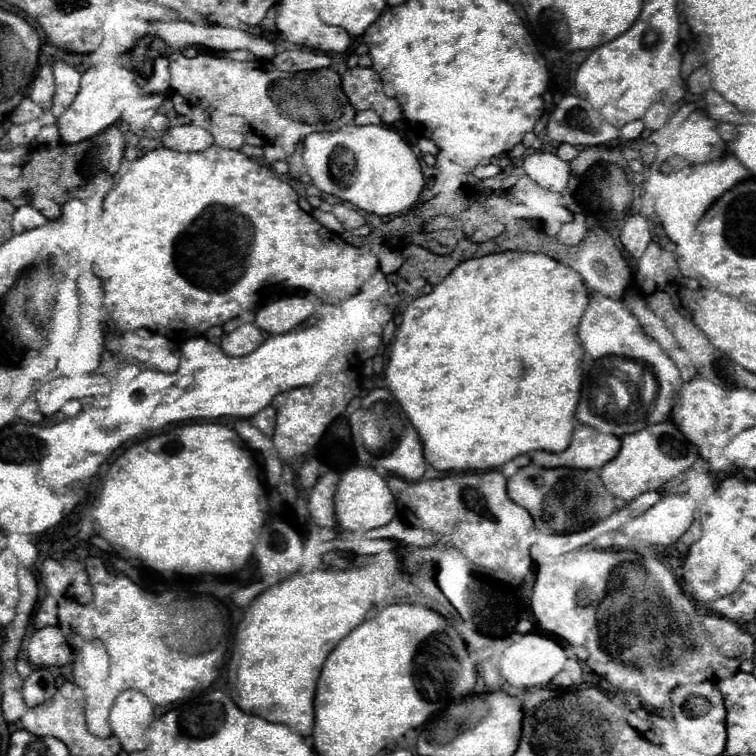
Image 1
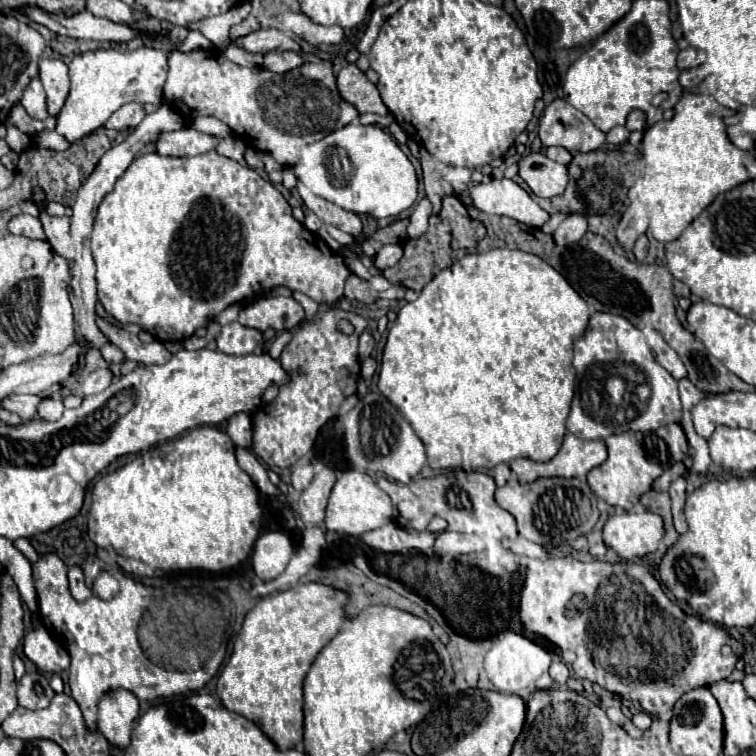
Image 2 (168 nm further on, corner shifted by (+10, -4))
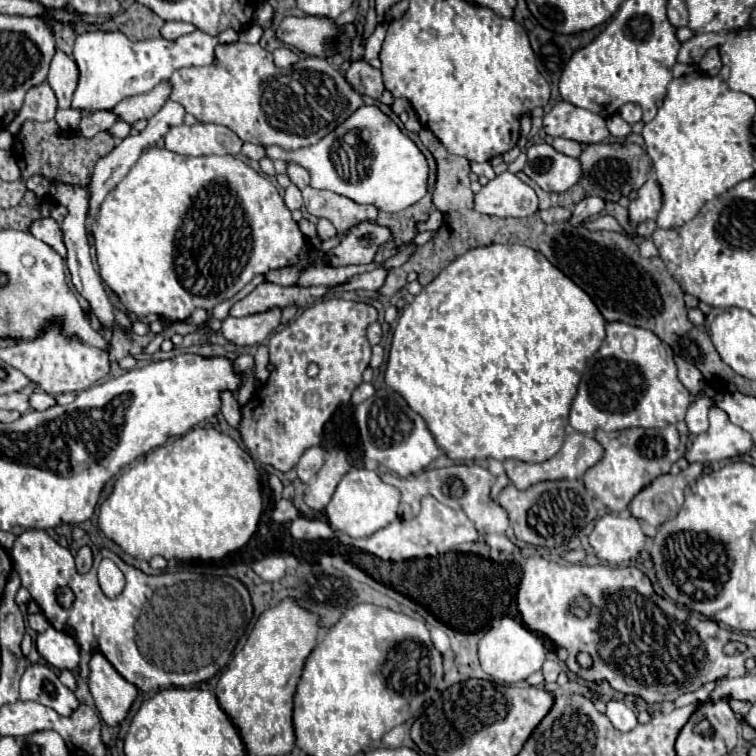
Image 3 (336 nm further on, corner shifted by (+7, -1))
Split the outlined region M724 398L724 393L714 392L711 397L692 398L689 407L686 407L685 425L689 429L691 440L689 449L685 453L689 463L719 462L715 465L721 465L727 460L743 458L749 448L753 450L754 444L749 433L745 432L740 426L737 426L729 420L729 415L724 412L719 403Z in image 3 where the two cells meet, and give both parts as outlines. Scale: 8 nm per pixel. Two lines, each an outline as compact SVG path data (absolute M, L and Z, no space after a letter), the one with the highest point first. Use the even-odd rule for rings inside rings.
M714 392L710 400L713 402L708 412L709 426L705 432L693 436L689 442L689 449L685 453L689 463L704 463L709 465L708 462L719 462L715 465L721 465L727 460L735 460L736 458L743 458L745 452L749 452L749 448L753 450L754 444L749 433L745 432L740 426L737 426L729 420L729 415L724 412L719 403L724 398L724 393Z
M710 397L692 398L689 407L686 407L685 425L691 437L705 432L709 426L708 412L713 405Z

